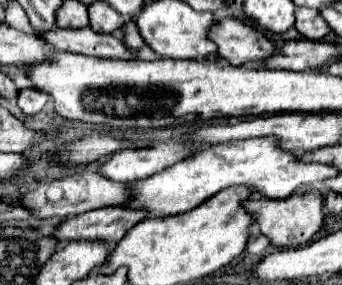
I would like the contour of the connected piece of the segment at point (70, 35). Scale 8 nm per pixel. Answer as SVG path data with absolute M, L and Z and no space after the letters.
M56 26L56 30L48 30L48 34L40 34L40 38L44 38L54 50L98 58L136 58L134 52L124 48L118 34L96 34L90 28L64 30Z

